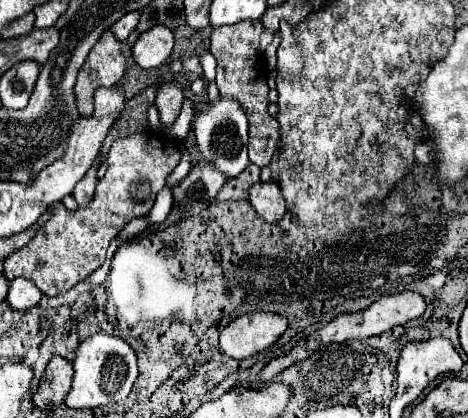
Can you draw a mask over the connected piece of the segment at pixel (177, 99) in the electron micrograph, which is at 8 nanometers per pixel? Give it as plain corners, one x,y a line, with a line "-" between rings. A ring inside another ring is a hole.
168,81
160,87
156,95
156,107
160,113
162,127
170,127
178,119
182,103
184,103
184,91
176,81

